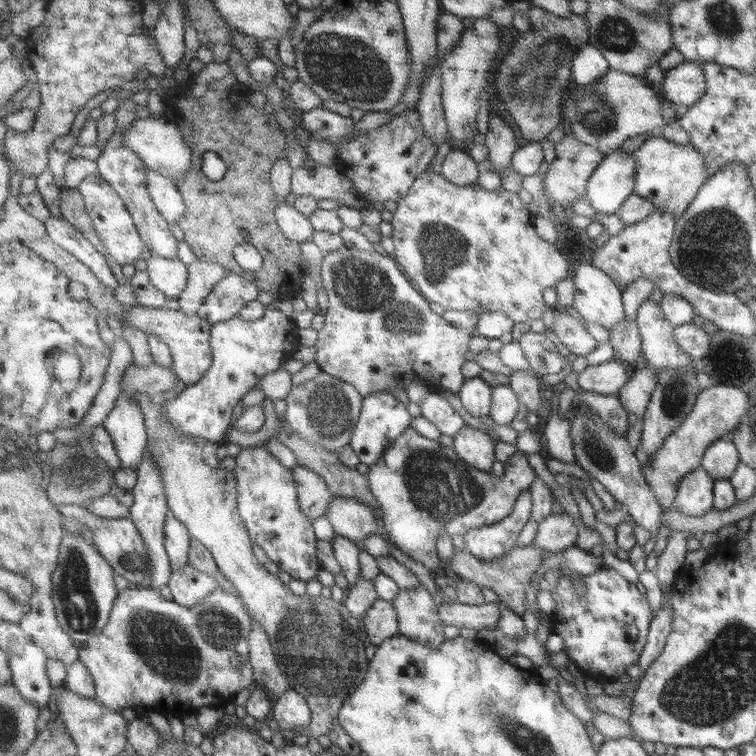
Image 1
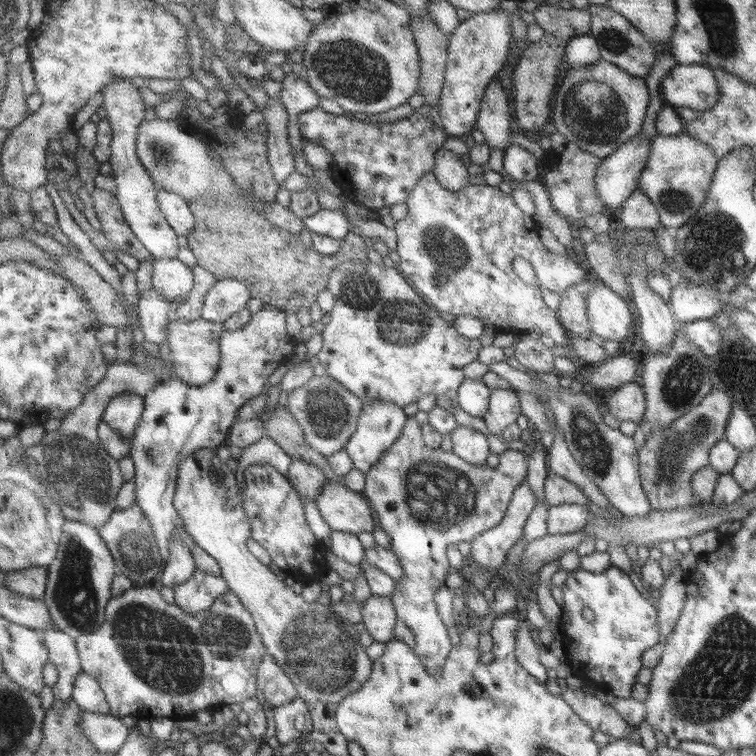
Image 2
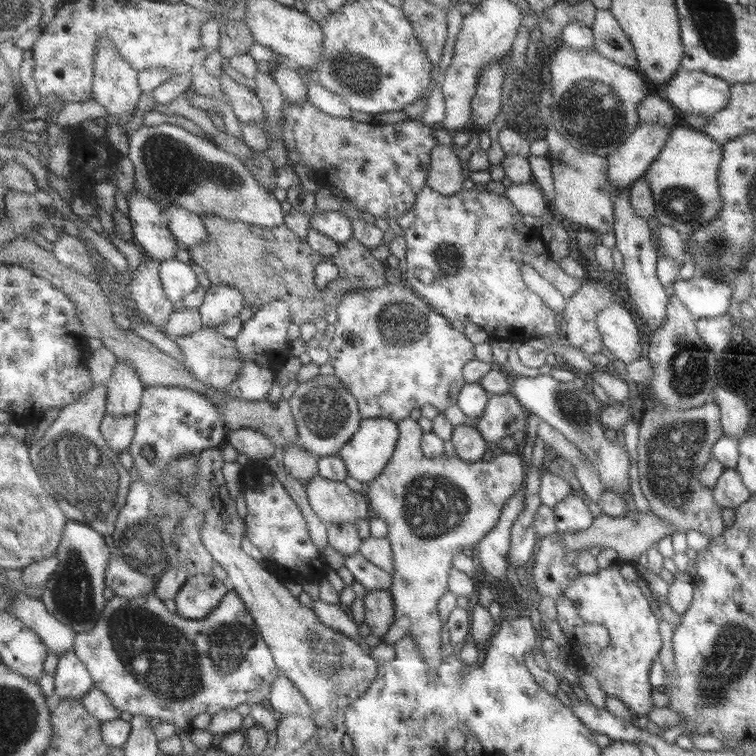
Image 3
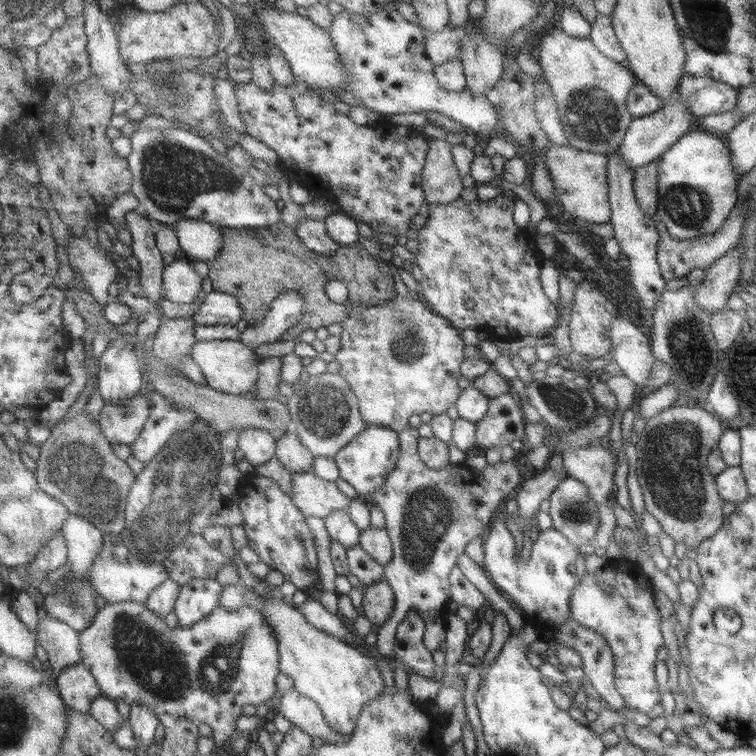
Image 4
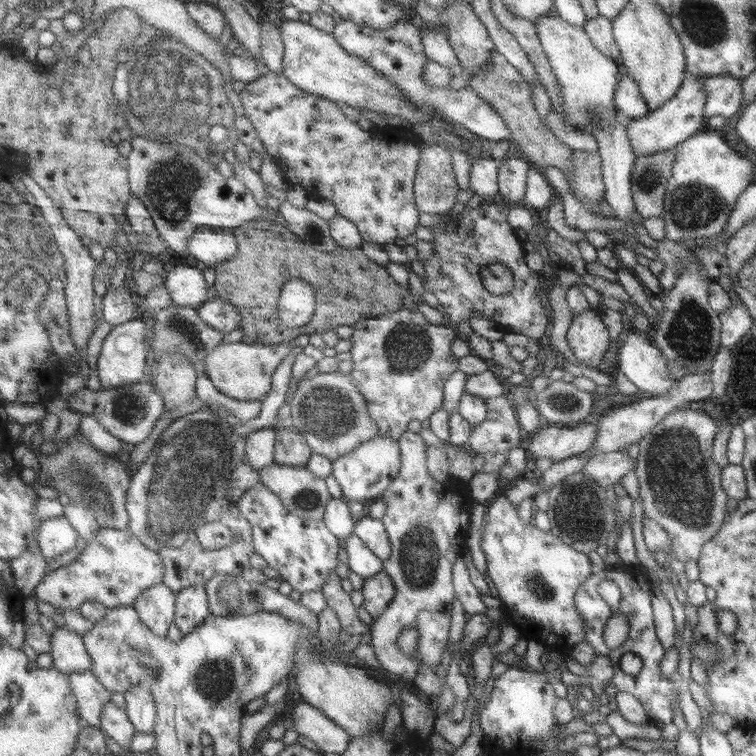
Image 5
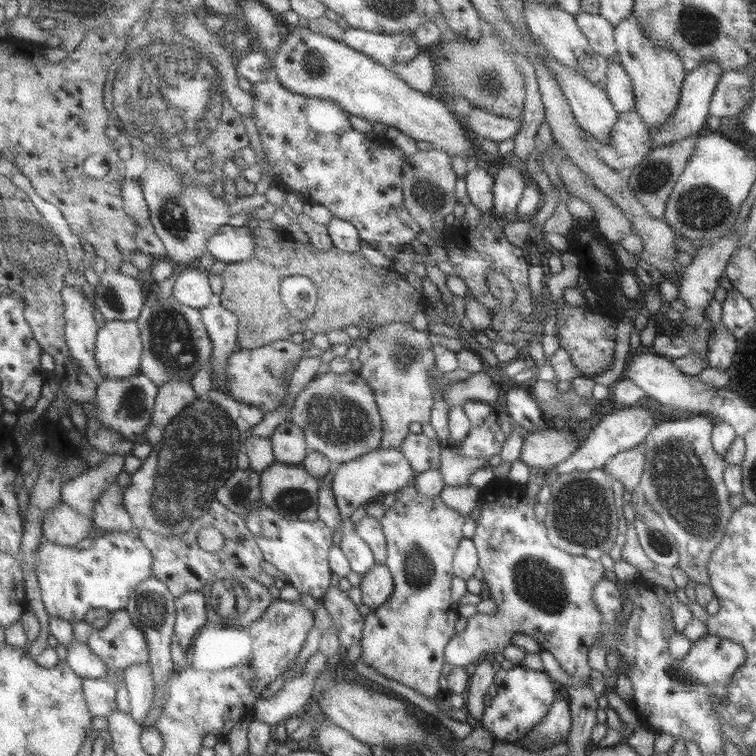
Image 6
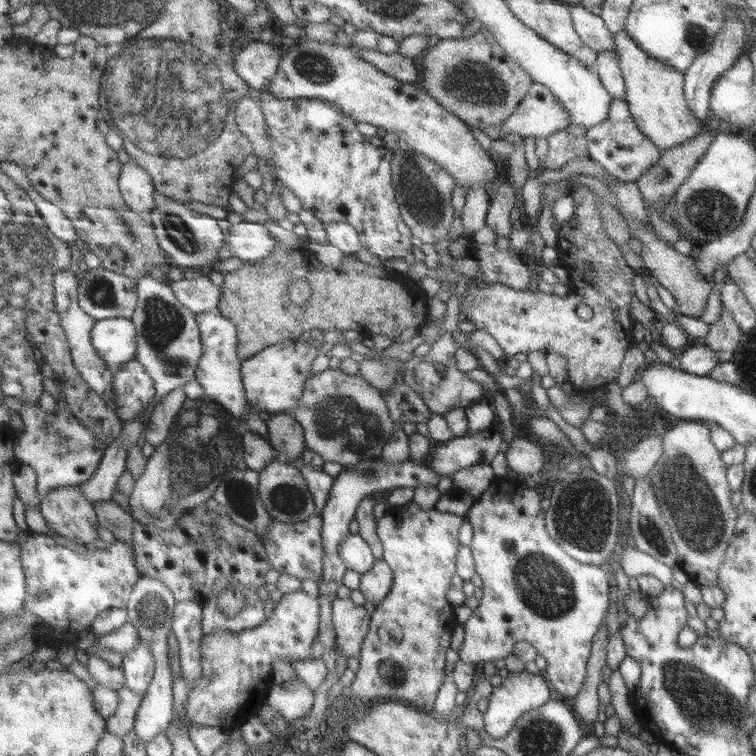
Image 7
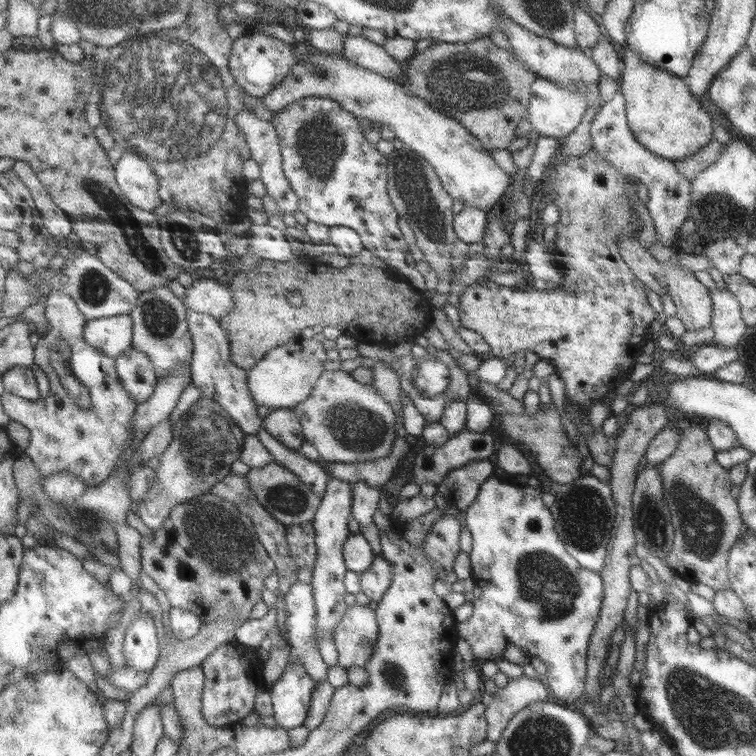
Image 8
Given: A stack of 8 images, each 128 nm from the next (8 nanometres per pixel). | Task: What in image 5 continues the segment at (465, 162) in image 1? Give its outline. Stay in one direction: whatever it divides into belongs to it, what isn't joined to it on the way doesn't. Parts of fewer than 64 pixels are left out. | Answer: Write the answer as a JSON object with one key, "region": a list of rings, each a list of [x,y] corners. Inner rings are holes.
{"region":[[[443,144],[424,146],[415,180],[414,197],[419,211],[445,214],[457,204],[459,192],[452,149]]]}

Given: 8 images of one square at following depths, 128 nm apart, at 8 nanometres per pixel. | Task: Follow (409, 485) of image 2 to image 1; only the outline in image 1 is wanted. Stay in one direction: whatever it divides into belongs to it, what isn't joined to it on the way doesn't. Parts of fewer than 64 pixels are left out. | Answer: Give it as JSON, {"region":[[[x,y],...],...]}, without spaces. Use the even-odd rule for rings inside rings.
{"region":[[[411,426],[387,450],[384,458],[372,465],[367,473],[369,481],[371,481],[371,491],[379,499],[381,509],[383,509],[380,517],[382,533],[401,552],[423,564],[431,574],[440,574],[445,570],[445,562],[439,556],[437,546],[441,535],[449,533],[451,536],[452,534],[464,536],[465,533],[471,532],[471,529],[501,522],[513,512],[523,490],[531,489],[531,486],[537,481],[537,472],[529,464],[527,456],[527,453],[517,450],[504,464],[504,474],[495,476],[492,472],[479,470],[460,458],[453,444],[443,446],[441,442],[419,434]],[[420,585],[419,589],[402,591],[394,600],[394,607],[399,617],[400,634],[427,643],[431,647],[443,645],[445,624],[439,618],[439,604],[427,588]]]}

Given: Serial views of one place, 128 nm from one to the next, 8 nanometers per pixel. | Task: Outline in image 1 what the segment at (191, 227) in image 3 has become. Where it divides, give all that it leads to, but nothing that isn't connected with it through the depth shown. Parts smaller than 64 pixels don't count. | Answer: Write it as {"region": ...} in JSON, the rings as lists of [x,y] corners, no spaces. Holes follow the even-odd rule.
{"region":[[[147,169],[147,188],[159,212],[169,224],[178,224],[180,218],[187,213],[187,204],[175,179],[167,177],[155,170]]]}

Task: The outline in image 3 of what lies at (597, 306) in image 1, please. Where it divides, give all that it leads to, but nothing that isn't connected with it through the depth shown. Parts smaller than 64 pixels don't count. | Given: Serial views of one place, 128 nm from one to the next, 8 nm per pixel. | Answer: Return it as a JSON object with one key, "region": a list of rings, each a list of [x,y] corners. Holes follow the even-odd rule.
{"region":[[[614,302],[603,307],[595,316],[602,346],[625,365],[641,358],[639,330],[633,319],[634,314],[630,309]]]}

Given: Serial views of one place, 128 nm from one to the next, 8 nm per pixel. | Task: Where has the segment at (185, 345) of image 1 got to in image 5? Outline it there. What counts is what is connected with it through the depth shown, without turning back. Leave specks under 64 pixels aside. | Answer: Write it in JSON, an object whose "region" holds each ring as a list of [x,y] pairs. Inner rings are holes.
{"region":[[[241,340],[231,344],[221,344],[209,352],[204,363],[205,373],[222,394],[242,401],[253,399],[262,401],[273,388],[273,380],[271,380],[273,372],[292,353],[292,350],[288,343],[273,343],[265,346],[263,343]]]}

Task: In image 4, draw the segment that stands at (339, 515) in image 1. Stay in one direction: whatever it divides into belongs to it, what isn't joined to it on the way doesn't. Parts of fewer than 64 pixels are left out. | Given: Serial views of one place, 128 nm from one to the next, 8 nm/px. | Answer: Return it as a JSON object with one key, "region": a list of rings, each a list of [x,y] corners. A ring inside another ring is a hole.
{"region":[[[314,472],[293,473],[293,492],[291,498],[305,516],[324,520],[335,510],[348,510],[353,502],[343,494],[337,482],[317,476]]]}

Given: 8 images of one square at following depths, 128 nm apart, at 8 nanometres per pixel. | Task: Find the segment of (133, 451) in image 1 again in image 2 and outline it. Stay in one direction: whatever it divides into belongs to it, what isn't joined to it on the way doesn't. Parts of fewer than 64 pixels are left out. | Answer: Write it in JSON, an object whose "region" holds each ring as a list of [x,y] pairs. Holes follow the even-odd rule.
{"region":[[[134,393],[117,395],[105,411],[104,421],[108,422],[123,434],[128,444],[133,446],[136,438],[137,426],[145,413],[145,401],[143,396]]]}

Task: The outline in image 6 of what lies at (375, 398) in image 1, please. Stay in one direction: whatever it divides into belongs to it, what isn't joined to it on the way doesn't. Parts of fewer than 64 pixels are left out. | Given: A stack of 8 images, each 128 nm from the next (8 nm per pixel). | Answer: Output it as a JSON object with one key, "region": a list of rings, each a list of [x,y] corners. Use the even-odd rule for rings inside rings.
{"region":[[[381,447],[352,462],[339,464],[331,483],[337,499],[337,505],[341,509],[341,526],[337,530],[345,531],[342,520],[347,517],[350,518],[351,512],[357,510],[359,506],[363,506],[363,504],[367,504],[373,498],[379,498],[383,494],[394,494],[399,489],[409,485],[409,483],[413,483],[413,479],[416,478],[418,476],[415,476],[413,466],[411,466],[402,450],[397,448],[387,450]]]}

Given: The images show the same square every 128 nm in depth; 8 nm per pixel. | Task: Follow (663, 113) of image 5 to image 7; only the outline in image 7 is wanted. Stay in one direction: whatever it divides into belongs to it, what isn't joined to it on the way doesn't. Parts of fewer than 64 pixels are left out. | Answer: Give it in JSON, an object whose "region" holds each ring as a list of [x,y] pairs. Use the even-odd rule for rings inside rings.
{"region":[[[733,12],[729,16],[725,16],[723,20],[723,26],[719,28],[719,32],[715,34],[711,46],[707,50],[703,51],[703,54],[698,54],[689,65],[688,70],[684,73],[683,94],[685,102],[687,102],[687,109],[690,116],[699,122],[707,122],[709,118],[710,109],[710,90],[713,86],[713,82],[725,72],[728,68],[731,68],[735,59],[742,53],[743,44],[747,37],[745,32],[745,24],[741,22],[739,14]]]}

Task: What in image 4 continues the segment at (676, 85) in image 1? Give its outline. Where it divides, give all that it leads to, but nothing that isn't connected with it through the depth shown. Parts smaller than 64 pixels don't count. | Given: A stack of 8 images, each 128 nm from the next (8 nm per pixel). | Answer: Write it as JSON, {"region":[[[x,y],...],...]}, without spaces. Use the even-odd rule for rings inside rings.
{"region":[[[683,74],[674,95],[683,100],[691,115],[702,118],[733,110],[737,103],[737,93],[737,89],[724,82]]]}

